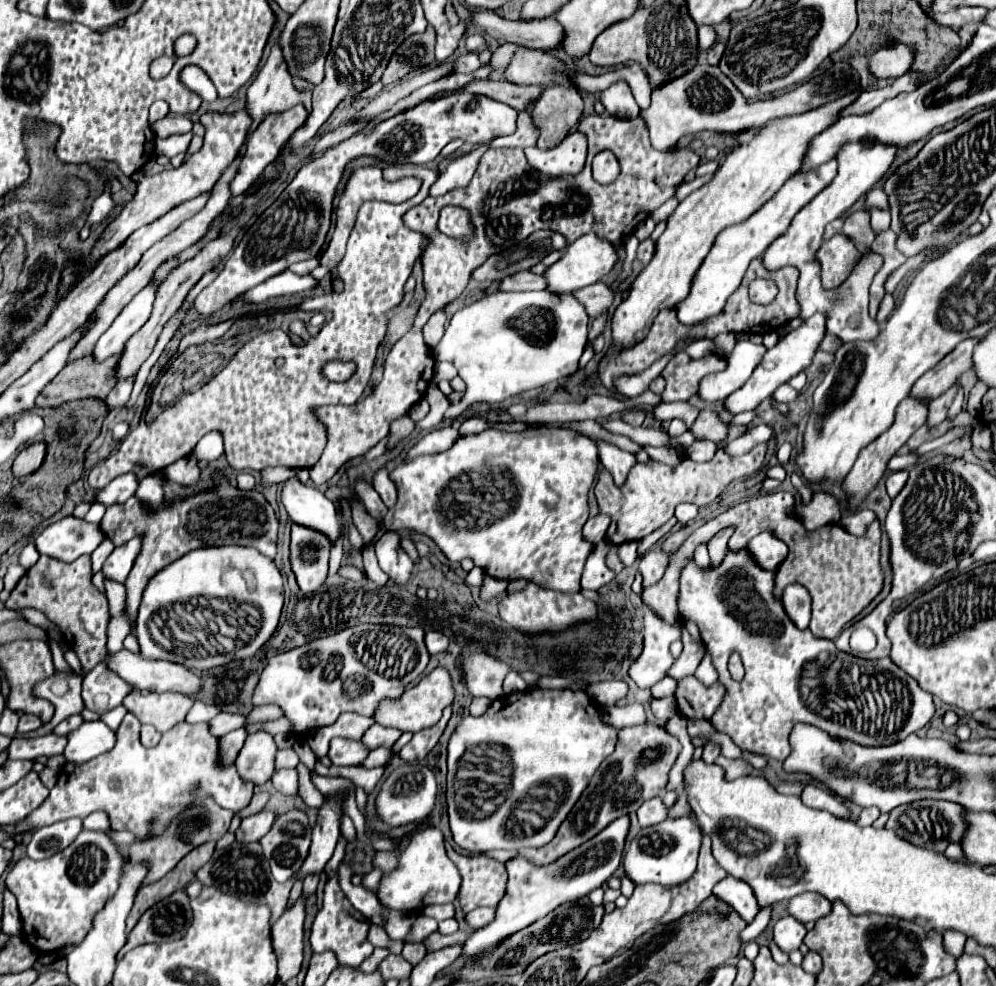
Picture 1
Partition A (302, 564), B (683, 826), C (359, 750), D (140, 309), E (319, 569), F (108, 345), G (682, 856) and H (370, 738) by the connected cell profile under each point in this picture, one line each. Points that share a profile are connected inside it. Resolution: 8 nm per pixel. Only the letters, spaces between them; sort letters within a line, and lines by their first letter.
A E
B G
C
D F
H

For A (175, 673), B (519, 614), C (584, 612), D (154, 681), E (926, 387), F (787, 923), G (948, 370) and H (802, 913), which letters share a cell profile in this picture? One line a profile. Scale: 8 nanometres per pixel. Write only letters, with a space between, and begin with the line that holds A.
A D
B C
E G
F
H

